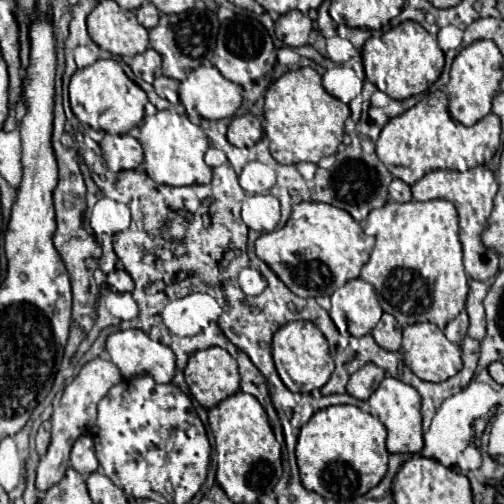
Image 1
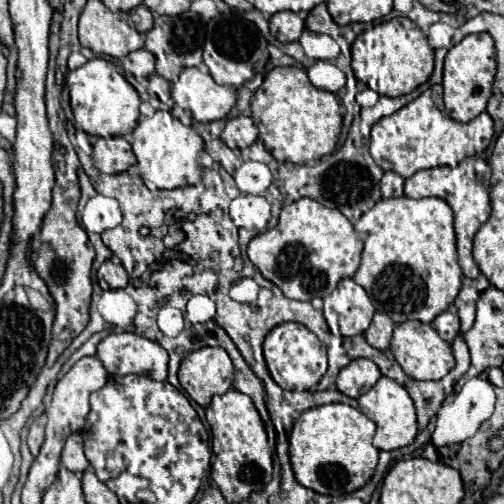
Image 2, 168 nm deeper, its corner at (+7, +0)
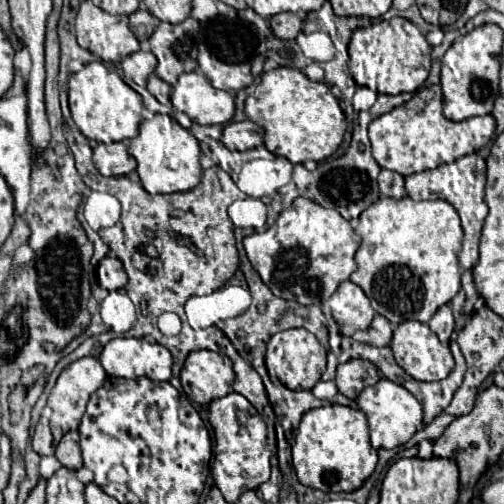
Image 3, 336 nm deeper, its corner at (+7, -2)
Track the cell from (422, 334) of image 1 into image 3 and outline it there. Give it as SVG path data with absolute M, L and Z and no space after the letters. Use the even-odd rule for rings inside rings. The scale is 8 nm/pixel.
M407 320L401 322L397 326L397 330L393 332L393 340L389 344L389 348L393 350L393 356L397 360L397 364L415 380L423 380L423 382L433 382L433 380L443 380L455 366L451 350L447 344L441 344L439 338L431 332L431 328L423 322L415 322L415 320Z

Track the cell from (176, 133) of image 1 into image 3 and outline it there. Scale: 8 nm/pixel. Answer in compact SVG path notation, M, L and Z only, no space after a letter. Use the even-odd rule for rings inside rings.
M155 114L153 120L143 120L139 134L129 144L129 154L137 160L137 174L143 188L149 194L173 194L193 190L201 182L201 164L199 164L199 142L197 138L179 126L179 122L167 114Z

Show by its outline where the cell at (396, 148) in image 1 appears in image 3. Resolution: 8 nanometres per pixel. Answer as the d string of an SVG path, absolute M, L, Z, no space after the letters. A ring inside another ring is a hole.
M423 86L413 98L391 112L375 118L369 124L369 140L373 146L373 158L381 168L395 170L403 176L437 168L443 162L453 162L465 154L483 148L495 134L493 116L475 116L465 122L451 122L443 116L443 94L441 88Z

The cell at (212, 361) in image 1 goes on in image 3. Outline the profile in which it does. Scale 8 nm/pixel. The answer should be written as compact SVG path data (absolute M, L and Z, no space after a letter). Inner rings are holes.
M211 350L191 352L181 370L181 386L187 398L203 406L229 394L233 380L235 372L231 360Z

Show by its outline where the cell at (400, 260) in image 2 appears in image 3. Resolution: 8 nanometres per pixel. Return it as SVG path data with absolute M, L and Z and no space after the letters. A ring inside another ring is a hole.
M409 196L401 200L379 198L359 216L355 232L361 236L361 246L355 254L357 270L351 274L351 282L355 282L365 292L365 296L371 300L373 310L385 316L391 324L399 324L405 320L429 322L437 308L447 304L459 292L461 268L457 256L461 252L463 228L457 210L449 202L445 200L415 202Z

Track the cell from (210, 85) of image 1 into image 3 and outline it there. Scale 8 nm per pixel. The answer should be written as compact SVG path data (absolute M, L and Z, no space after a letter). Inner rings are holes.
M185 72L179 76L171 92L171 102L197 124L227 124L235 114L233 96L217 90L199 72Z

